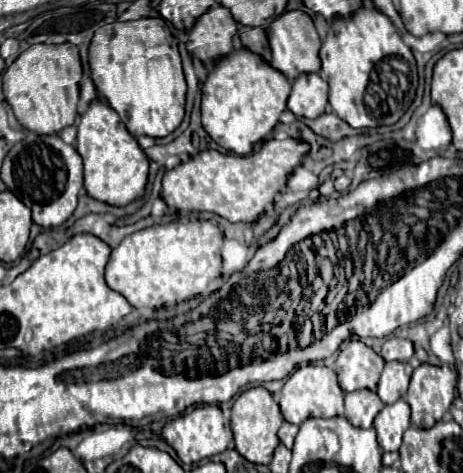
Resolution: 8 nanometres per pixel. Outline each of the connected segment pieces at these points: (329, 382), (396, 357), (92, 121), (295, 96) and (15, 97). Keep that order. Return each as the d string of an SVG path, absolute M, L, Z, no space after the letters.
M306 365L294 371L282 387L280 411L288 423L300 425L308 417L336 417L344 415L344 391L336 381L336 373L330 367Z
M392 337L382 345L382 353L380 353L386 361L408 361L414 355L412 349L412 341L410 339L402 339L402 337Z
M94 99L88 111L80 117L76 151L84 159L84 187L94 199L110 205L128 205L136 197L144 195L148 181L148 157L106 101Z
M302 73L292 83L288 109L296 117L316 119L324 113L328 103L328 83L318 73Z
M38 43L20 53L18 59L4 71L2 89L6 101L14 109L18 123L24 129L38 135L52 135L60 133L64 127L76 121L78 81L82 79L82 75L83 69L76 45Z

